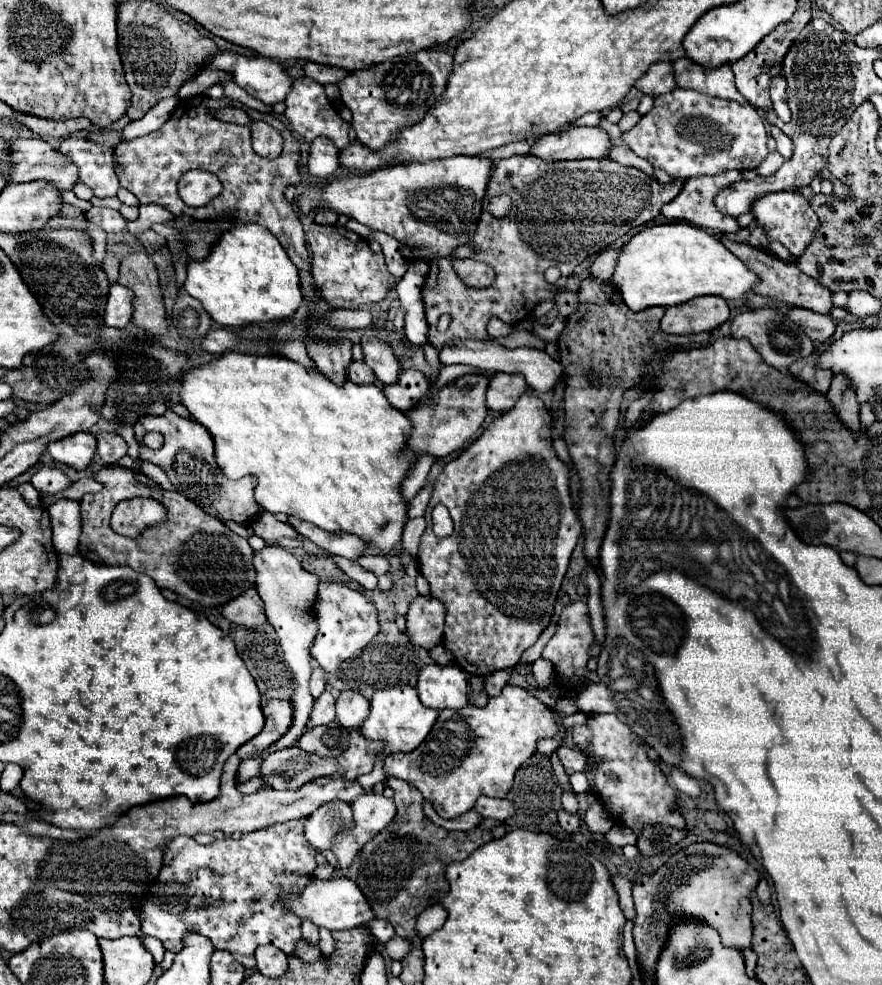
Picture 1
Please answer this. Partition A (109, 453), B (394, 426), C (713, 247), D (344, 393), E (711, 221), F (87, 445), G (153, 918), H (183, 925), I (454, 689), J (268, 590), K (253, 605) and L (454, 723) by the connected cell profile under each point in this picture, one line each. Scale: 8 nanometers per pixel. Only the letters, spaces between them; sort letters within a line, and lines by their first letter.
A
B D
C
E
F
G H
I
J
K
L

